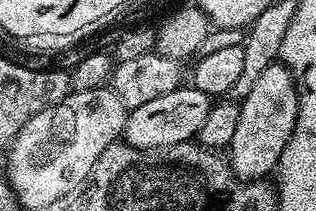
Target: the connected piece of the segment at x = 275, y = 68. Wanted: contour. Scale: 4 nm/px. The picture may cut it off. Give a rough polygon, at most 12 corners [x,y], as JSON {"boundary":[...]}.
{"boundary":[[272,62],[241,101],[227,148],[265,180],[295,132],[297,81]]}

